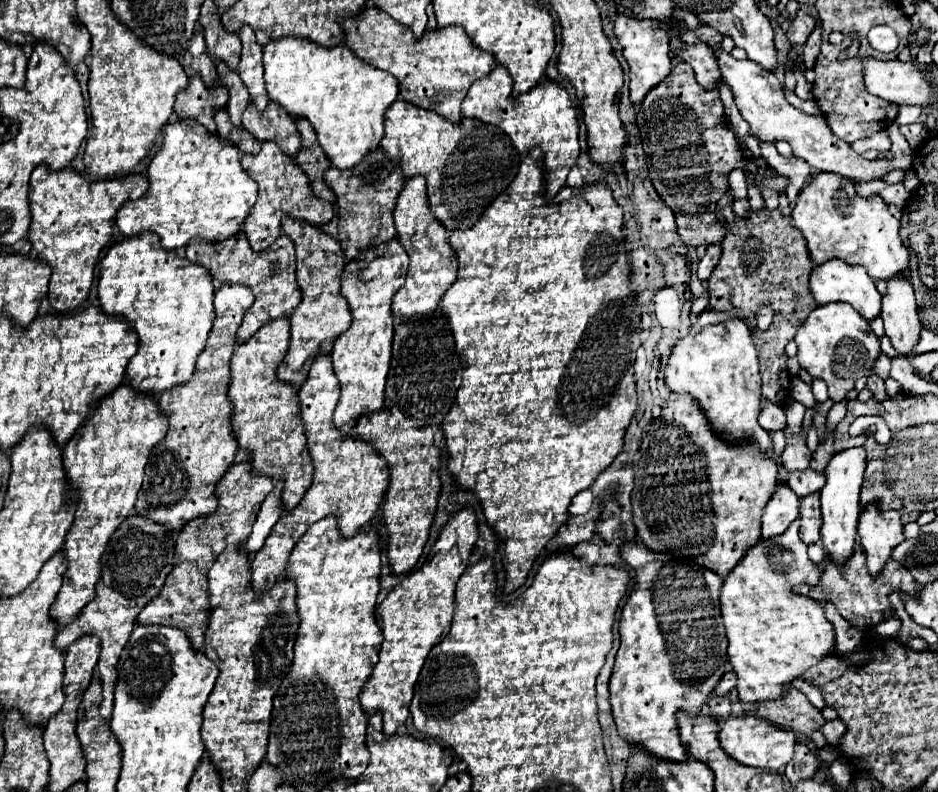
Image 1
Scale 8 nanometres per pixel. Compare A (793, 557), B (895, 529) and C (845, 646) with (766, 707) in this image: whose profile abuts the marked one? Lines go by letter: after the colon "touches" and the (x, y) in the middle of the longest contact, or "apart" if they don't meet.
A: touches (773, 698)
B: apart
C: apart

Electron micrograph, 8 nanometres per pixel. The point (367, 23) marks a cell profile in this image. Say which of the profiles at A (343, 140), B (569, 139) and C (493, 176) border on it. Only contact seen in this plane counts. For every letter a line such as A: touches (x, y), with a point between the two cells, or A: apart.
A: touches (374, 66)
B: touches (470, 87)
C: touches (430, 110)

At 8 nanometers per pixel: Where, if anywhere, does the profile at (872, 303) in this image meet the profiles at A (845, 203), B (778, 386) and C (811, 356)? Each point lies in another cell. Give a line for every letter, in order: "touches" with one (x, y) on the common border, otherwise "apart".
A: touches (848, 264)
B: touches (809, 288)
C: touches (848, 304)

